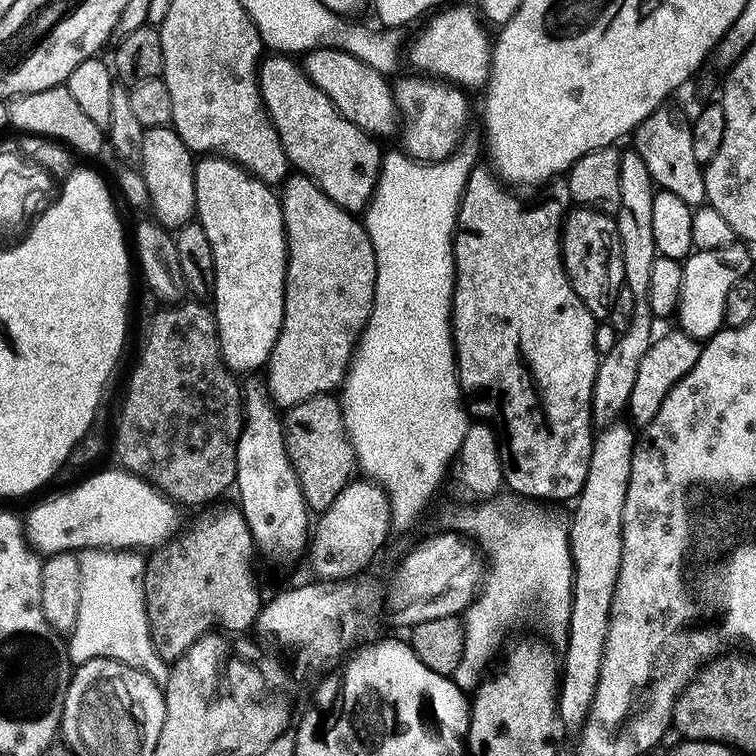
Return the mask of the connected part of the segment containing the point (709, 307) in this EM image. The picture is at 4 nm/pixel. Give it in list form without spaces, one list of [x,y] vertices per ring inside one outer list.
[[[733,242],[724,248],[705,252],[693,251],[692,255],[683,261],[682,290],[674,313],[675,319],[680,319],[679,331],[703,342],[725,327],[726,294],[730,294],[730,286],[734,286],[734,282],[738,282],[750,272],[748,267],[752,264],[752,256],[747,250],[749,251],[743,243]]]

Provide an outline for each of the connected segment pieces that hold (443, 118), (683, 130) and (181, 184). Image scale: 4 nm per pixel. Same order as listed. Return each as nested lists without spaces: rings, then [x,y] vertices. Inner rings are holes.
[[[423,74],[404,76],[394,84],[396,110],[402,117],[403,151],[413,160],[445,160],[460,146],[468,121],[468,100],[457,85]]]
[[[665,102],[636,128],[634,133],[634,151],[645,162],[652,182],[657,189],[678,194],[682,202],[700,206],[706,200],[704,185],[704,168],[694,158],[694,138],[692,137],[692,120],[680,108],[671,108],[671,103]]]
[[[171,126],[147,129],[138,160],[144,163],[142,173],[152,200],[151,215],[168,230],[178,230],[184,224],[193,223],[196,215],[197,161],[176,129]]]

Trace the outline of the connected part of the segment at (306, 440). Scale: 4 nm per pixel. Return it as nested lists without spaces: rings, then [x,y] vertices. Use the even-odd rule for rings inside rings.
[[[332,394],[306,398],[306,402],[287,409],[283,422],[286,450],[300,479],[302,494],[313,513],[322,513],[354,479],[358,468],[356,451],[348,437],[348,427],[344,425],[341,401]]]

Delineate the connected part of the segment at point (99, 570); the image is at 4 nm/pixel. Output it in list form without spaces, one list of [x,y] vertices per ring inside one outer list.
[[[102,548],[81,551],[78,557],[82,580],[81,602],[77,624],[67,641],[68,657],[73,665],[79,666],[101,656],[150,674],[156,684],[167,684],[170,664],[158,654],[148,625],[144,601],[145,557],[136,550]]]

